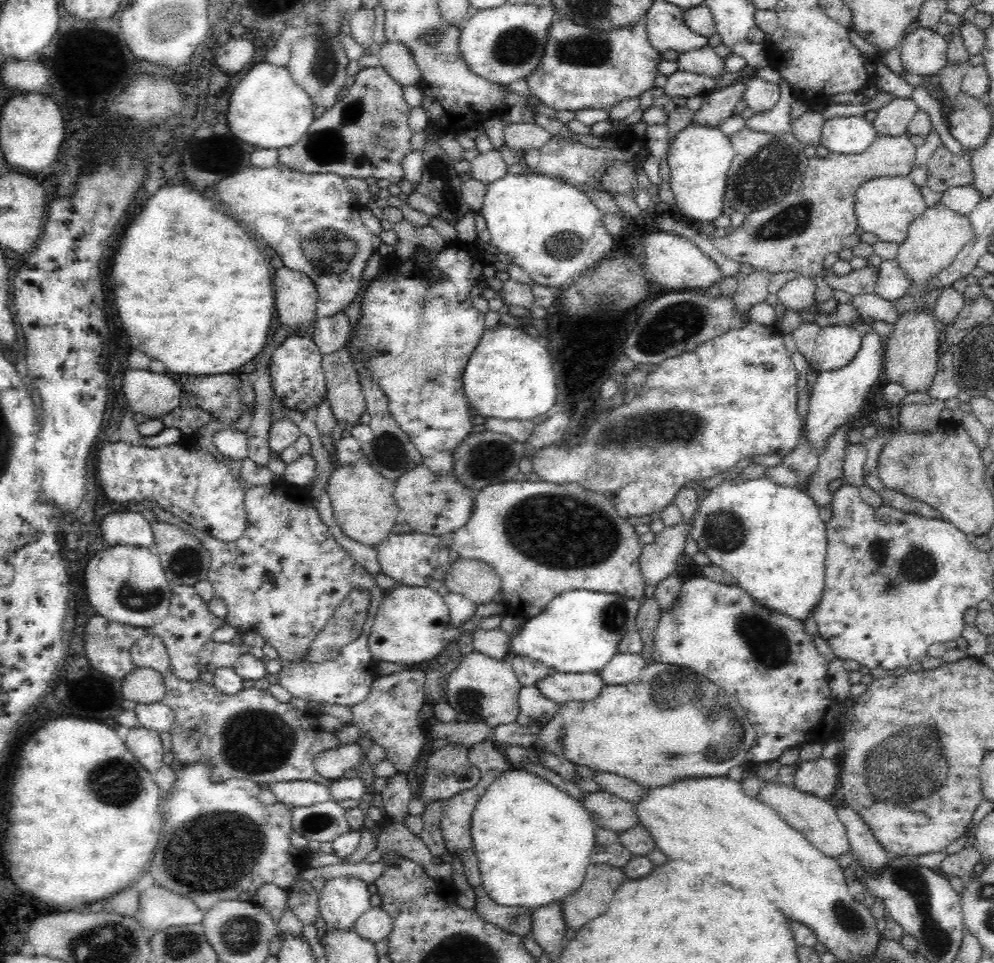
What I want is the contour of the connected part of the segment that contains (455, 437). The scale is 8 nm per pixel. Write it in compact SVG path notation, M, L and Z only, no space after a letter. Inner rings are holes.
M417 244L414 254L410 258L399 258L395 254L390 255L387 258L387 264L382 268L384 272L379 274L368 283L364 290L364 296L361 298L362 308L360 312L360 318L356 322L356 326L351 327L350 335L344 347L347 348L353 364L358 370L358 360L363 360L360 367L368 373L370 381L376 381L376 385L382 389L384 396L388 399L388 411L395 422L400 426L400 429L406 433L411 441L414 443L416 449L423 458L423 463L434 473L434 475L450 475L453 472L453 452L462 442L464 438L472 431L472 420L470 420L470 414L468 414L468 404L464 389L463 389L463 371L465 370L470 357L474 350L477 348L481 337L485 332L485 316L481 314L476 308L473 307L473 298L471 297L471 289L480 285L480 281L483 280L482 269L485 267L485 261L482 259L481 254L475 249L476 244L452 244L447 245L442 250L428 250L423 248L421 244ZM422 253L426 257L426 261L420 261L419 254ZM432 268L439 271L439 279L431 279L429 272Z

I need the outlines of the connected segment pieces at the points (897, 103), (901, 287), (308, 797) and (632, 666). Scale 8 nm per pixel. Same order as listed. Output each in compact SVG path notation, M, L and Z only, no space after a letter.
M894 97L892 102L876 110L873 120L878 135L900 136L907 134L907 126L916 114L917 105L912 98Z
M896 259L882 261L876 274L875 294L886 301L894 301L909 294L912 279L898 267Z
M310 780L274 782L269 786L277 801L293 808L334 801L328 787Z
M616 653L603 666L600 676L606 684L628 684L636 680L643 668L646 666L646 659L641 654L620 654Z

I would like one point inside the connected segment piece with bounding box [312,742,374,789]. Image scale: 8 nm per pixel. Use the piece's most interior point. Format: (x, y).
(333, 763)

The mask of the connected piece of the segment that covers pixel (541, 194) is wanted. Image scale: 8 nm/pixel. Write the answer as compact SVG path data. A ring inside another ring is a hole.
M508 173L487 184L480 213L484 217L491 241L499 252L510 256L512 263L522 267L535 284L541 286L566 288L584 271L608 257L614 248L614 238L602 223L602 211L584 192L560 178L535 173L533 175Z

